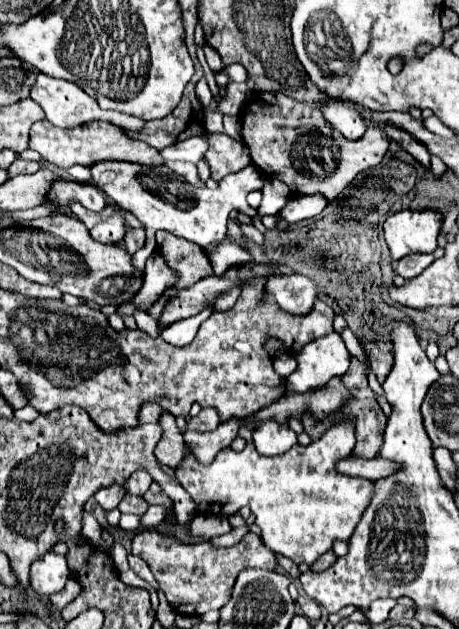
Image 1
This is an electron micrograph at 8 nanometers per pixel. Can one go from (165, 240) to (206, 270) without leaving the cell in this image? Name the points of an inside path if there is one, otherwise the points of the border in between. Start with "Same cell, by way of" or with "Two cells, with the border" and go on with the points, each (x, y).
Same cell, by way of (187, 249)

